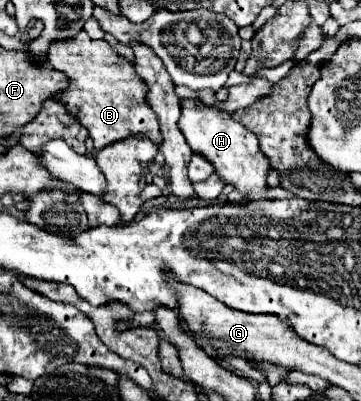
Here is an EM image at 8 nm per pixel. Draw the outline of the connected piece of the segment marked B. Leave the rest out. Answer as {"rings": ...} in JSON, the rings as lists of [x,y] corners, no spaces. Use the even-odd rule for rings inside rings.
{"rings":[[[78,31],[76,39],[52,43],[46,61],[50,67],[68,75],[68,91],[56,95],[56,101],[60,101],[66,111],[90,131],[96,151],[136,133],[150,137],[154,143],[162,141],[158,119],[146,103],[144,81],[136,75],[134,65],[112,51],[106,41],[90,39],[86,31]]]}

